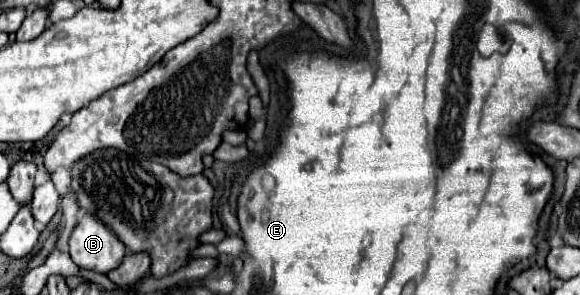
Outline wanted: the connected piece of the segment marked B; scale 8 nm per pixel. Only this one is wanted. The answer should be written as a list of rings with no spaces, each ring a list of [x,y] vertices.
[[[85,212],[75,224],[69,246],[71,258],[77,266],[99,274],[107,274],[109,270],[117,268],[127,254],[127,248],[117,234],[91,212]]]

